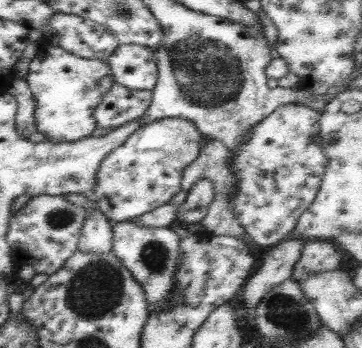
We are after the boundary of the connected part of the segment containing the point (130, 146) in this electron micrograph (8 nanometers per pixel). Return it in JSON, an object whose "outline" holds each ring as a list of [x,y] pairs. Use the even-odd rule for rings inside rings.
{"outline":[[[160,118],[144,124],[99,165],[93,196],[96,206],[113,223],[119,223],[169,203],[181,190],[184,168],[200,155],[204,137],[183,118]]]}

